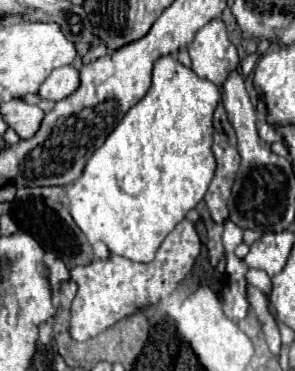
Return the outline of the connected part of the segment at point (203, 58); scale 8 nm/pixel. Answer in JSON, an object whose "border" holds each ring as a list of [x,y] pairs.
{"border":[[[212,20],[198,30],[194,42],[188,46],[192,58],[192,70],[218,88],[224,84],[224,78],[238,68],[236,46],[228,40],[226,26],[222,20]]]}

